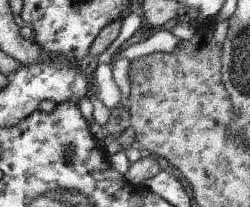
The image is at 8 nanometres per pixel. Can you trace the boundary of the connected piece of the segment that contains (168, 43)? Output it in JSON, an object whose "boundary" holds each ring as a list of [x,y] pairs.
{"boundary":[[[167,28],[158,29],[147,34],[144,41],[134,43],[125,49],[118,50],[114,58],[121,57],[131,61],[153,52],[171,53],[171,51],[175,50],[177,45],[179,45],[179,39],[172,35]]]}

